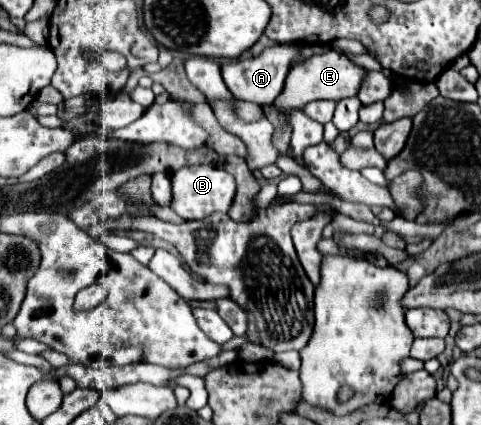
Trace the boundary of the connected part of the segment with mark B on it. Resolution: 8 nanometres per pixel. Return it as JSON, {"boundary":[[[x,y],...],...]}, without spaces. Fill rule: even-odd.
{"boundary":[[[186,165],[184,169],[178,169],[176,173],[170,175],[170,183],[172,183],[170,209],[186,221],[210,217],[212,213],[228,213],[236,195],[234,177],[228,171],[218,169],[214,165]]]}

